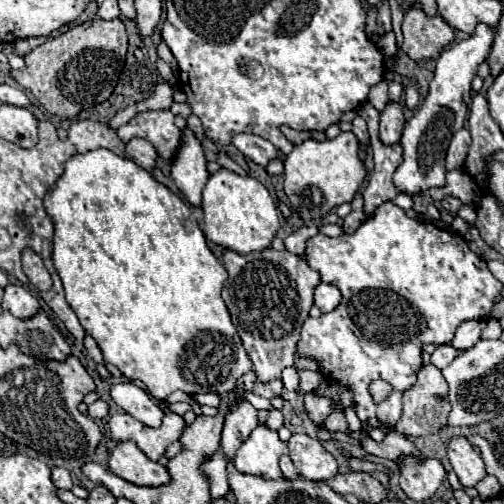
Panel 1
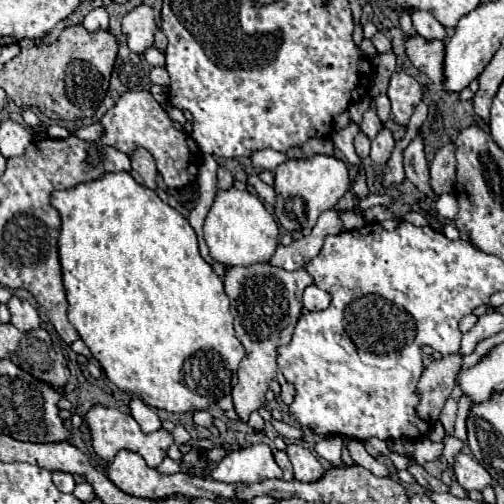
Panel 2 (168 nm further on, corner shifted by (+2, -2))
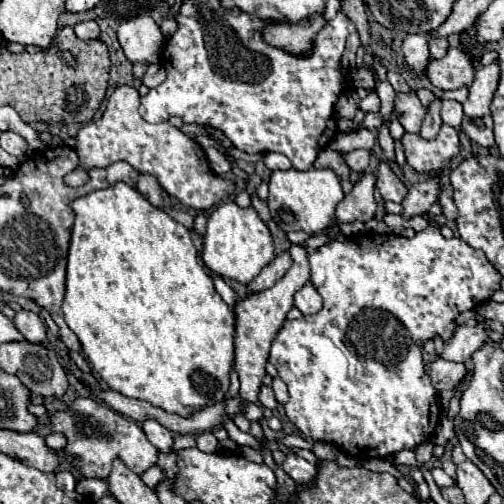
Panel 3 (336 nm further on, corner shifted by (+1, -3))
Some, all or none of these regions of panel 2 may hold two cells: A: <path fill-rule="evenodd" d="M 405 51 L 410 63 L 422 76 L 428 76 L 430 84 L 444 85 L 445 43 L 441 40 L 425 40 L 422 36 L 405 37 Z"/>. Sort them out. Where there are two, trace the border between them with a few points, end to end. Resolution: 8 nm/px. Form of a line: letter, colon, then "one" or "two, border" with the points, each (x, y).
A: one

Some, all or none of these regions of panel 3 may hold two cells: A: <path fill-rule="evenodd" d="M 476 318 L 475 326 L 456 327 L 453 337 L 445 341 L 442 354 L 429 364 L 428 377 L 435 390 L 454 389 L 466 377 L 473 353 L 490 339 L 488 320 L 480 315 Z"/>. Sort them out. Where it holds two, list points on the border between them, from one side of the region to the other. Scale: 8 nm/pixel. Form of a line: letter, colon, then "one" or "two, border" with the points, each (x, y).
A: two, border (440, 357), (454, 360), (467, 363)

